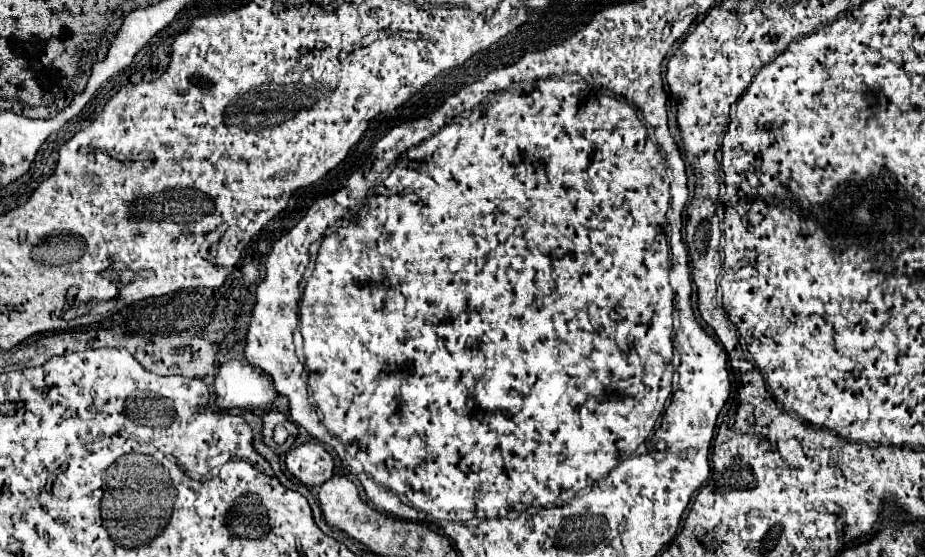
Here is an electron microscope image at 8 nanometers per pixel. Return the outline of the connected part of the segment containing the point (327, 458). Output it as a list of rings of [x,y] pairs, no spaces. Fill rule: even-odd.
[[[308,442],[286,454],[286,470],[306,486],[320,486],[332,476],[334,460],[320,444]]]

